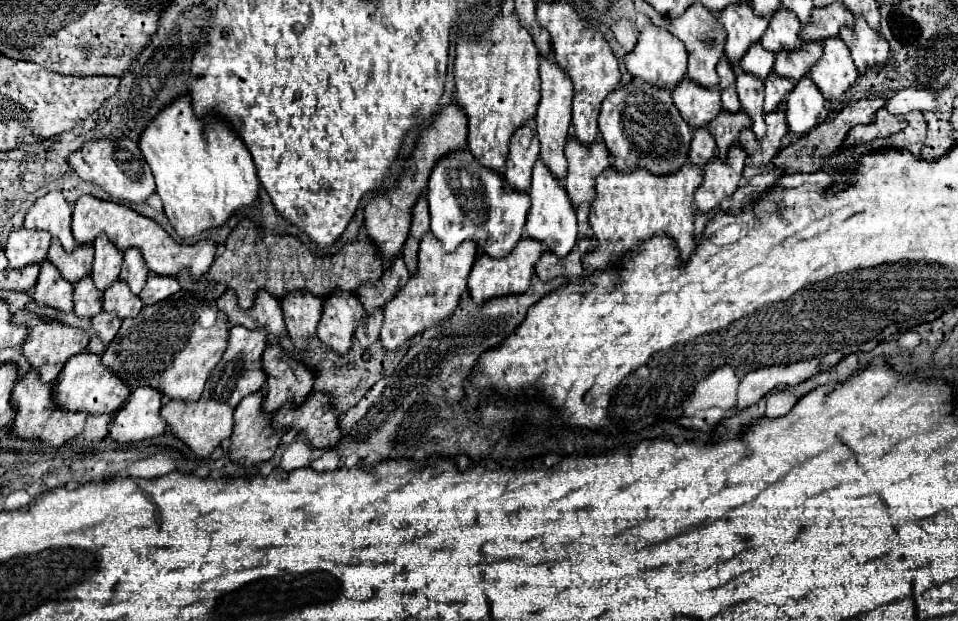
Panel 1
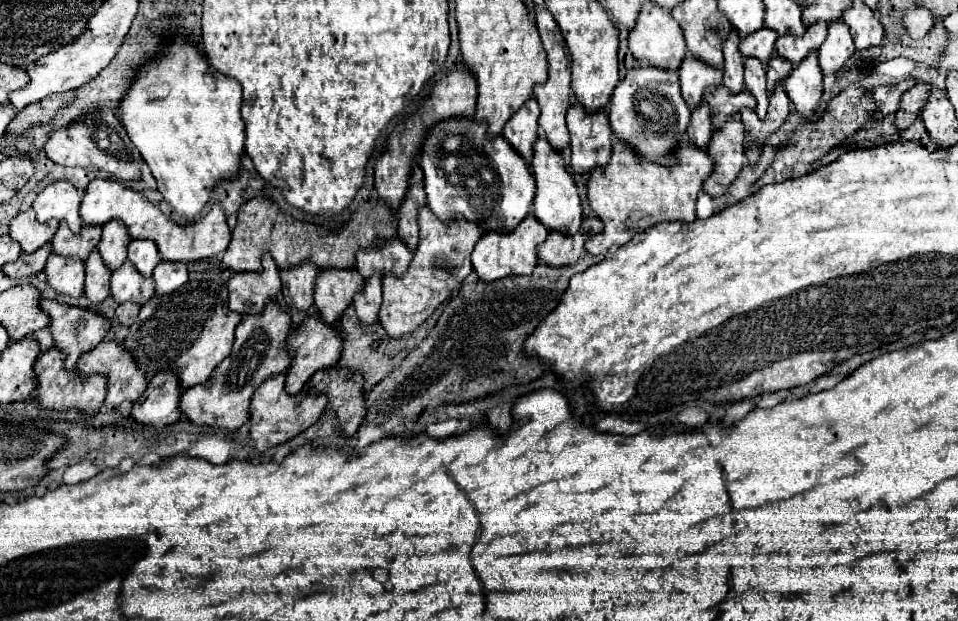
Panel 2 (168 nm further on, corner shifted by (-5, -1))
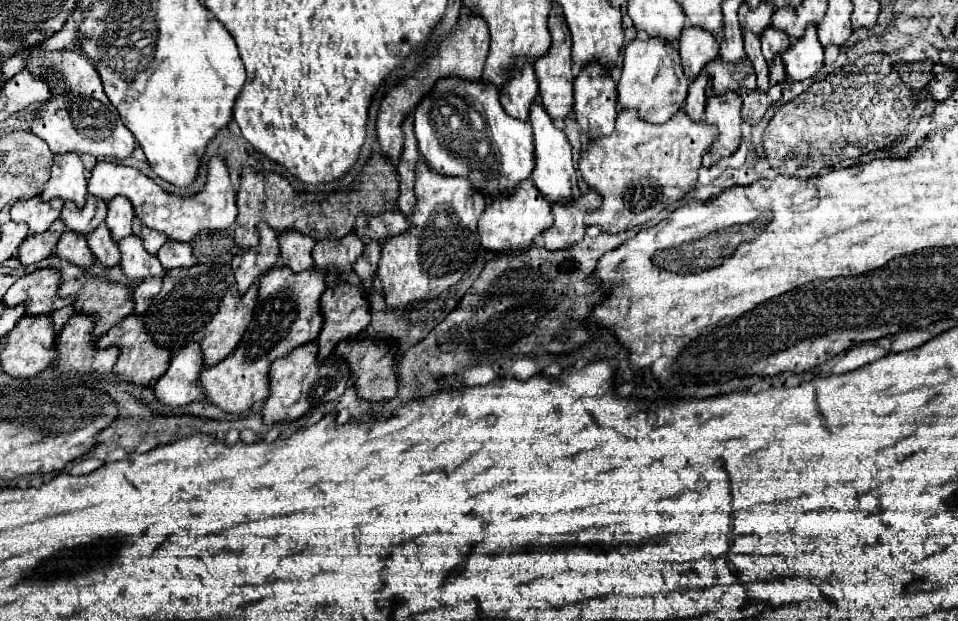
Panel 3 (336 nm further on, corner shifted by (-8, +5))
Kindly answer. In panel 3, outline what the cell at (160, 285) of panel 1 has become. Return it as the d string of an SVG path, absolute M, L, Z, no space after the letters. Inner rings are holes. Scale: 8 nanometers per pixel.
M166 241L158 251L158 259L164 269L190 269L196 265L196 257L192 255L190 245L178 245L176 241Z

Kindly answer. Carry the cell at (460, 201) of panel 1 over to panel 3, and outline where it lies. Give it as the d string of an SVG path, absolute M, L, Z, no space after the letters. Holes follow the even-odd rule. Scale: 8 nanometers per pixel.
M442 79L434 89L418 103L414 111L414 129L418 139L418 149L426 165L442 177L464 177L470 181L472 189L478 189L486 197L510 195L514 189L530 179L534 171L534 143L532 127L522 121L506 117L500 105L498 89L482 89L482 81L468 83L462 79Z

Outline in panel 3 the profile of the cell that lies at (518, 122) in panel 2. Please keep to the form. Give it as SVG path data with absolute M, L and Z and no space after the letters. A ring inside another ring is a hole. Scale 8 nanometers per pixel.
M526 65L522 73L514 73L510 85L506 85L506 89L502 89L500 95L500 103L504 111L520 121L528 121L530 107L536 99L538 99L538 81L532 65Z

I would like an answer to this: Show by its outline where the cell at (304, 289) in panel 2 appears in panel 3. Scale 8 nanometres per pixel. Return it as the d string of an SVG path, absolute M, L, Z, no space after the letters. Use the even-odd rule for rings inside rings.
M288 231L278 235L280 239L280 257L288 269L300 273L304 269L314 269L312 249L316 245L314 239L300 235L296 231Z

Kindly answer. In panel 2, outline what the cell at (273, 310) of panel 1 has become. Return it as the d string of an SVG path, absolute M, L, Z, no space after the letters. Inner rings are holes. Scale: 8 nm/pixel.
M269 253L261 257L261 273L233 273L229 279L229 309L241 315L261 313L267 299L281 291L279 269Z

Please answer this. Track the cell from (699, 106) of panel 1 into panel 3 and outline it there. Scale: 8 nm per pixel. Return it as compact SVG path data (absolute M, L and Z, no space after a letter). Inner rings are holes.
M688 25L680 37L684 75L694 81L710 61L718 59L718 51L720 43L716 41L716 37L710 37L710 33L702 33L702 29L694 29L692 25Z

